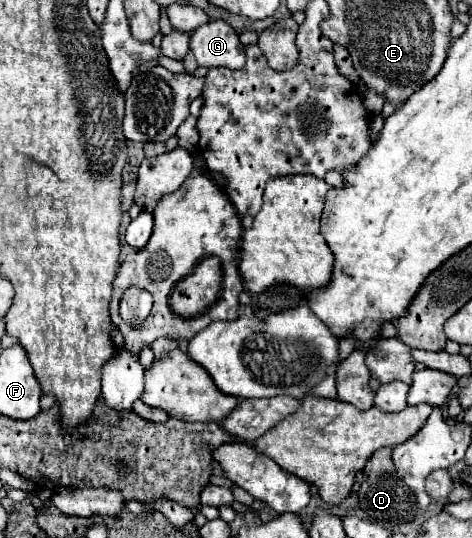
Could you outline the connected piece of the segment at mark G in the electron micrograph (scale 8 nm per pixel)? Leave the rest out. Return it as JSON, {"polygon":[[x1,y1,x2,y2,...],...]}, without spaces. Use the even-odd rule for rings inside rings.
{"polygon":[[208,21,206,25,200,25,190,33,190,49,196,55,198,65,202,67,228,67,228,69,242,69,246,63,244,57,244,45,240,43,238,35,230,25,222,25,222,21]]}

